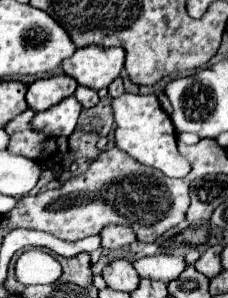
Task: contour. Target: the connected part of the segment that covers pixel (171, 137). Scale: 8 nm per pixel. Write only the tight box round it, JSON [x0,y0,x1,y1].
[108,76,188,178]

